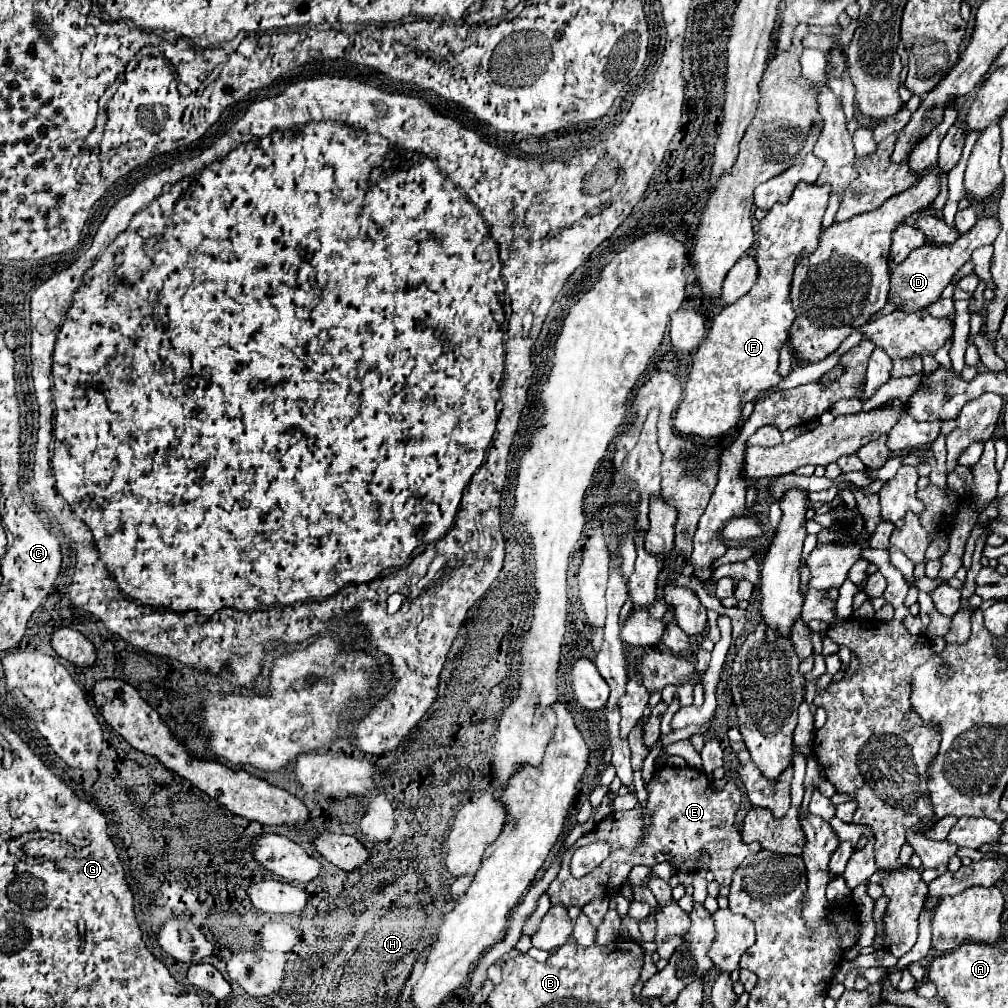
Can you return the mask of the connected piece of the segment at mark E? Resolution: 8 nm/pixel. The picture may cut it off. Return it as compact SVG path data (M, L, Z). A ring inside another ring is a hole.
M664 766L658 771L658 777L646 785L648 799L646 807L636 807L630 811L614 811L596 827L586 833L582 839L578 839L572 847L566 849L562 857L562 869L550 885L550 901L552 905L562 903L566 907L576 905L584 907L586 903L598 899L598 897L610 897L616 891L620 891L618 881L626 881L634 865L648 865L652 867L654 863L670 861L678 871L694 871L696 869L696 859L702 849L706 849L712 855L710 861L710 871L716 875L716 881L720 885L730 887L732 873L740 867L740 863L748 855L756 855L761 850L759 843L746 845L742 841L740 831L734 825L734 815L740 807L740 791L734 781L728 781L722 791L714 791L710 785L708 777L704 771L692 769L692 767L672 767ZM646 815L652 815L650 827L644 827ZM594 841L606 841L612 845L610 857L601 863L594 871L588 875L574 879L570 875L570 857L572 853L584 845L584 843L594 843Z

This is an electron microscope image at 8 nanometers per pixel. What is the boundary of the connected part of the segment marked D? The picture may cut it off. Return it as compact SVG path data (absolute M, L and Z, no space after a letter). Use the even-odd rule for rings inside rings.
M984 215L978 217L976 225L960 235L954 243L944 243L944 245L928 245L924 243L922 247L914 249L904 263L900 263L894 271L892 271L892 279L890 279L890 297L888 301L894 303L896 307L904 309L904 311L914 311L914 309L924 309L930 303L934 303L942 289L952 281L954 273L966 263L970 261L970 255L976 247L980 245L990 245L996 235L1000 231L1000 219L996 215Z

